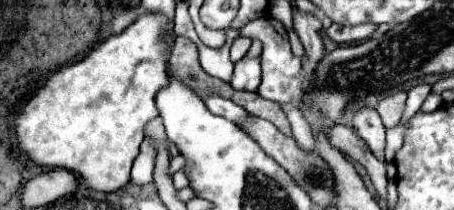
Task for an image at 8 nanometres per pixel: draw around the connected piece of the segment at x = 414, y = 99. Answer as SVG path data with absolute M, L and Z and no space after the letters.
M422 83L422 85L416 85L408 91L408 101L406 101L406 109L404 109L404 115L402 115L402 121L400 123L406 123L410 121L422 107L424 99L428 97L428 93L432 91L432 85L428 83Z

